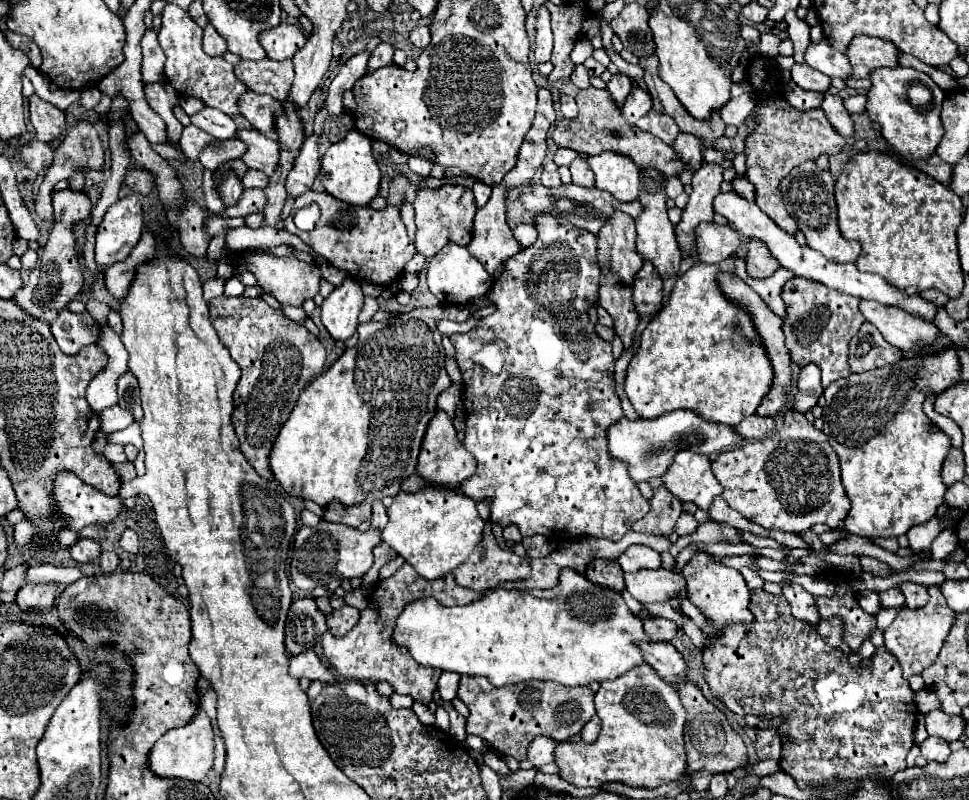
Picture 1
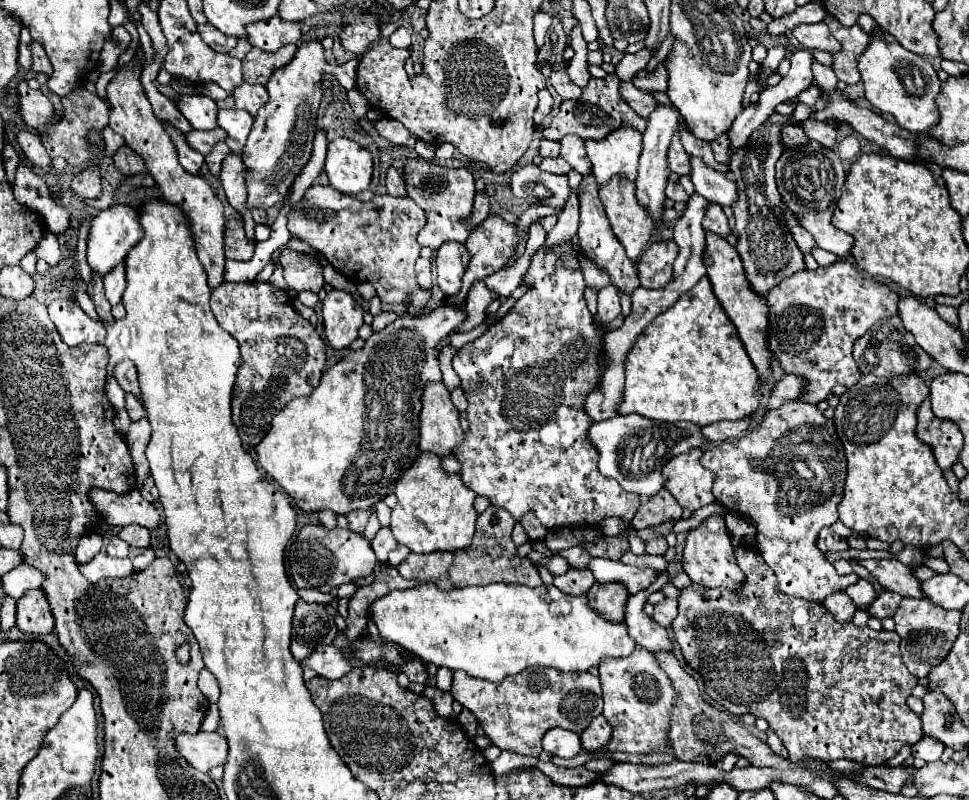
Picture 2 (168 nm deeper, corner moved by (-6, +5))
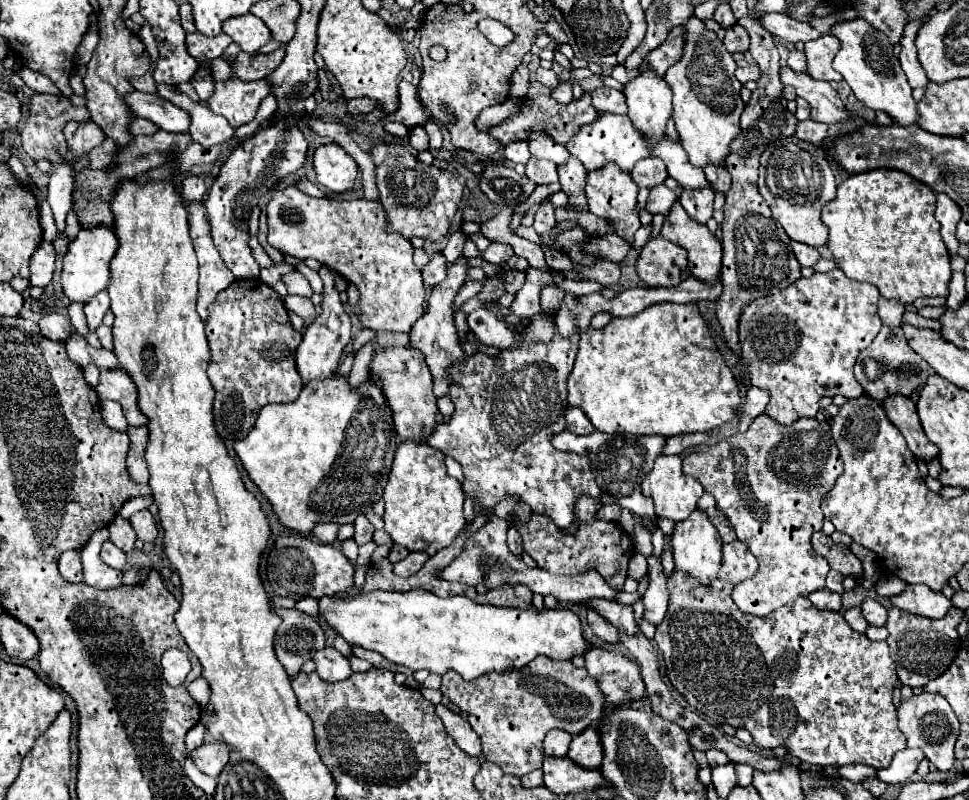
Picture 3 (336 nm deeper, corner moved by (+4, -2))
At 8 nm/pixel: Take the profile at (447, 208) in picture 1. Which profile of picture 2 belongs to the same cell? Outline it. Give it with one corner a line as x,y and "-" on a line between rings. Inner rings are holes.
406,159
404,163
404,183
410,199
426,211
426,227
418,233
418,243
430,249
438,249
446,241
464,243
472,229
466,229
466,217
470,215
474,203
474,177
468,169
448,169
424,159

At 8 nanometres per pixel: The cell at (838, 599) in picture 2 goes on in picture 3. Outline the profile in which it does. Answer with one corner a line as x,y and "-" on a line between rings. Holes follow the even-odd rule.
828,588
818,590
818,592
812,592
808,598
820,610
834,610
834,612
838,612
842,608
842,596
830,592

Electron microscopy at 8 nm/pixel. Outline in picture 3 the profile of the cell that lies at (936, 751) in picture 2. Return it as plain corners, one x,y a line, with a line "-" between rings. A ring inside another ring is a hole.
906,748
902,752
896,752
894,754
894,760
888,768
882,768
878,770
878,778
882,782
888,782
888,784
898,784
898,782
904,782
908,780
912,774
916,774
918,770
918,764
924,760
924,752
920,752
920,748

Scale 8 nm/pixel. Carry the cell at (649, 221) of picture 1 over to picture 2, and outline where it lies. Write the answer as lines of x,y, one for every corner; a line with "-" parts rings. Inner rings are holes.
656,103
656,109
648,115
646,119
646,131
644,131
644,149
640,155
640,167
638,167
638,177
636,177
636,195
640,199
640,203
652,213
652,219
656,225
662,225
660,213
664,211
662,203
666,199
664,189
666,189
666,181
670,171
666,169
666,149
670,145
672,135
678,131
678,111
670,105
662,105

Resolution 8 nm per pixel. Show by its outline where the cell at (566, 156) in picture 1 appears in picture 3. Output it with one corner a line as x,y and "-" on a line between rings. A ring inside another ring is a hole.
512,142
508,146
504,146
504,158
508,158
514,164
526,164
530,160
530,152
528,152
528,142

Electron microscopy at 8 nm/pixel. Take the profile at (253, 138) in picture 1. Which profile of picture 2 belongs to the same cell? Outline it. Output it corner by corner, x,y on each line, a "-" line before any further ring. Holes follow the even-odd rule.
218,109
218,127
228,133
226,145
234,153
242,153
246,145
246,137
250,133
250,125
254,123
254,117
250,113
244,113
242,109

